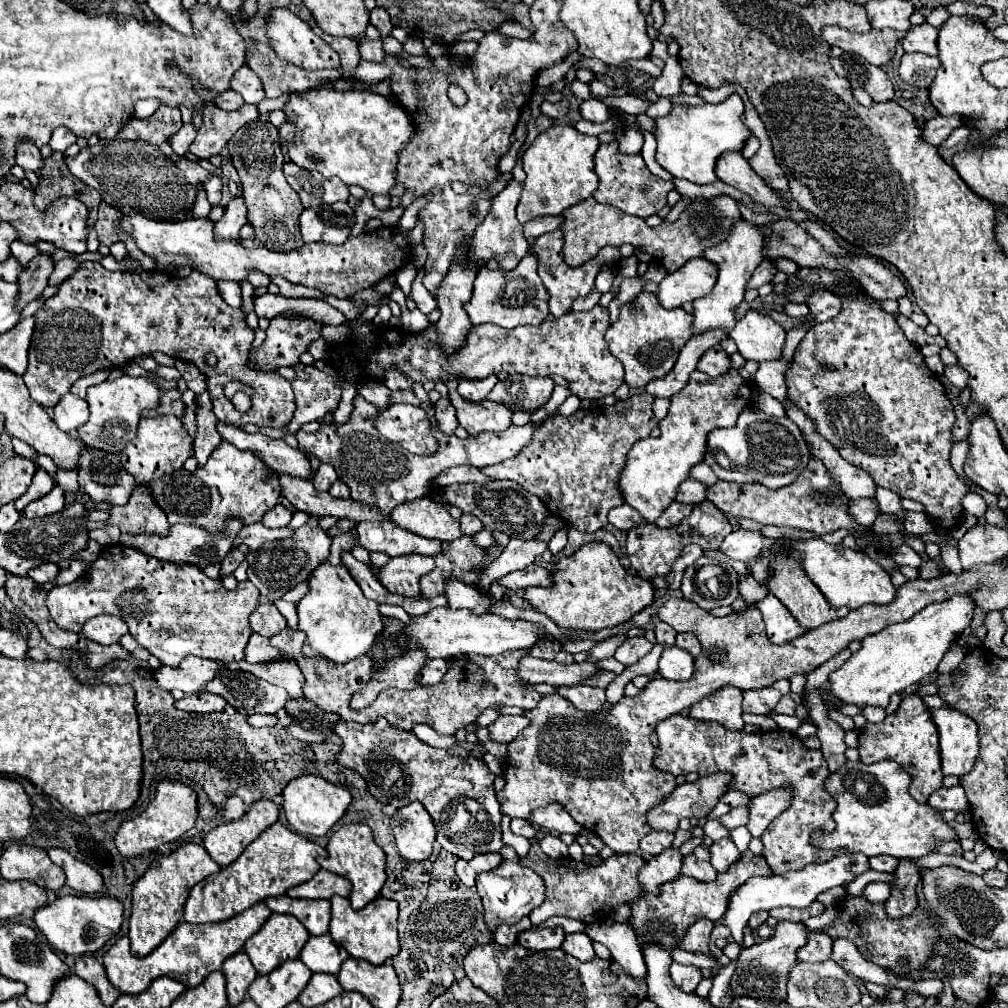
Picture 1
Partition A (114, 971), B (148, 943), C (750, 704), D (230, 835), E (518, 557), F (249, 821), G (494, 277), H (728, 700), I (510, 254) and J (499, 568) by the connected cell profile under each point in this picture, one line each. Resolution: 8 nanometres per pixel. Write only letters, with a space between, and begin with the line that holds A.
A
B
C
D F
E J
G
H
I

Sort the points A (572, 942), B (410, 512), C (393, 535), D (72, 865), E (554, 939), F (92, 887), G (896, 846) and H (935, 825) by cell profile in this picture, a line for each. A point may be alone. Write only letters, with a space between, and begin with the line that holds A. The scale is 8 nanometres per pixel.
A
B
C
D F
E
G H

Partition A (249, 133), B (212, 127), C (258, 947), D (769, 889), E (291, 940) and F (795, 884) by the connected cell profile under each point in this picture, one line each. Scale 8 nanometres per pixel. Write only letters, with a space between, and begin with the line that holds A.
A
B
C E
D F

